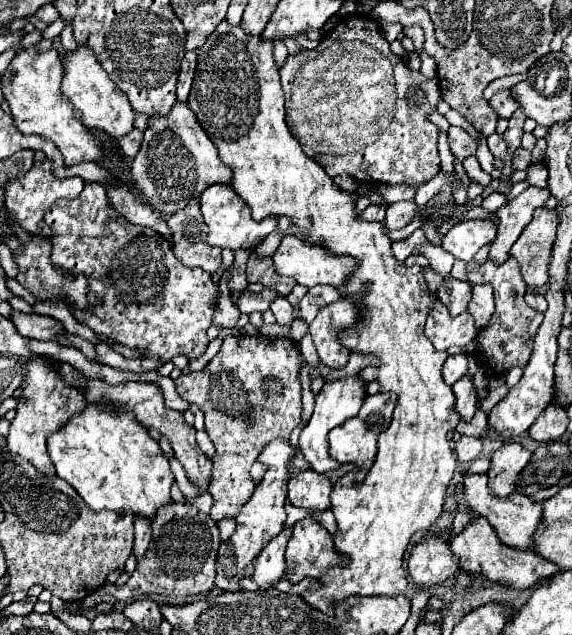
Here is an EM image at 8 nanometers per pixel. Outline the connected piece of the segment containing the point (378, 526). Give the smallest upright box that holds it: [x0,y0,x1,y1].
[189,19,459,613]

